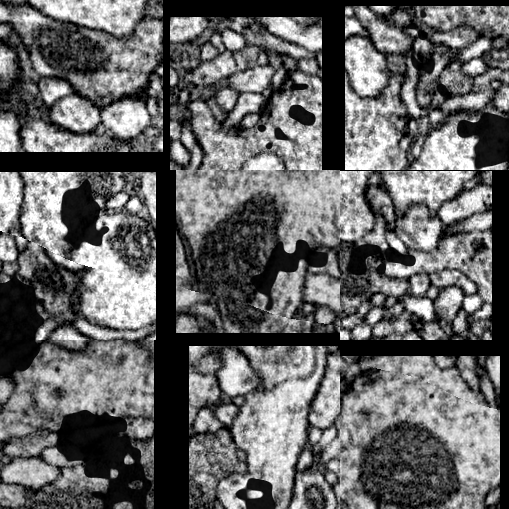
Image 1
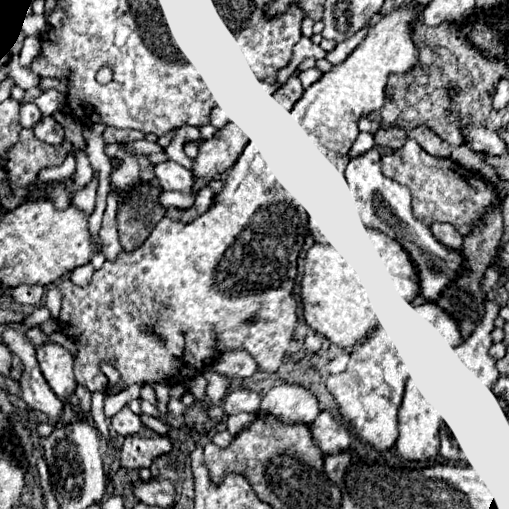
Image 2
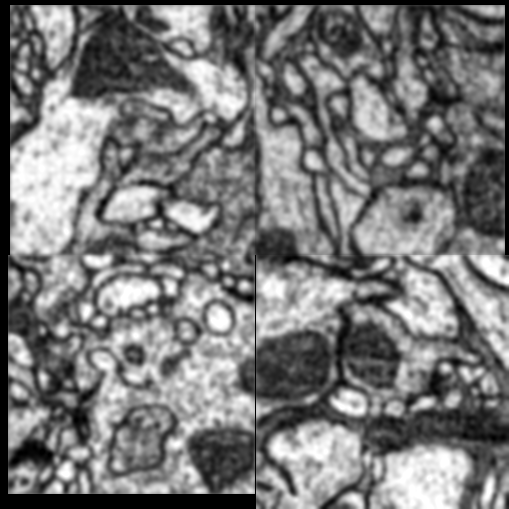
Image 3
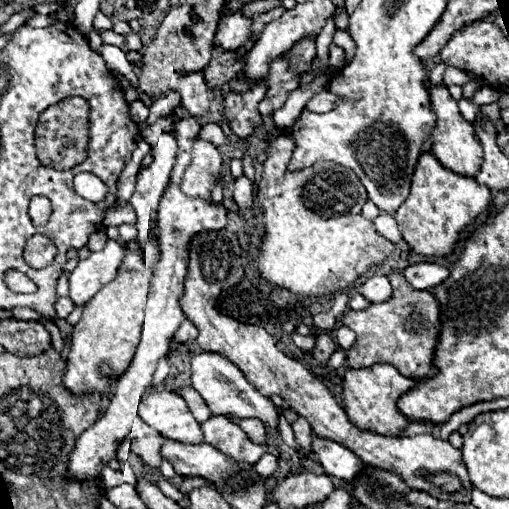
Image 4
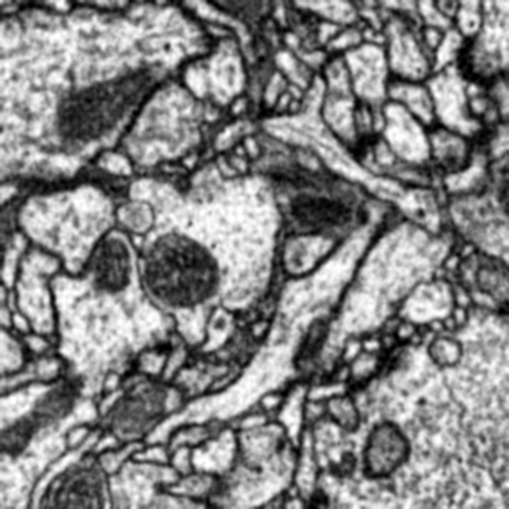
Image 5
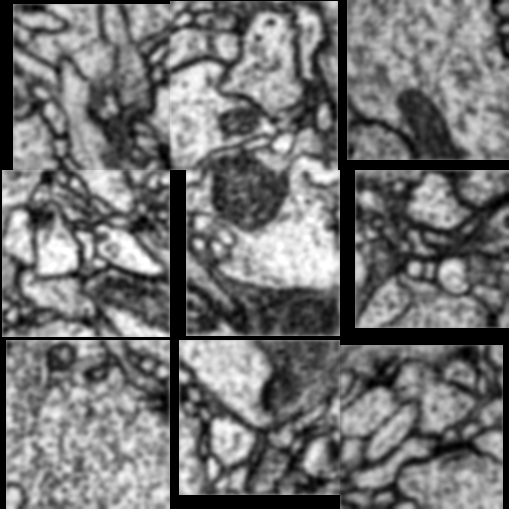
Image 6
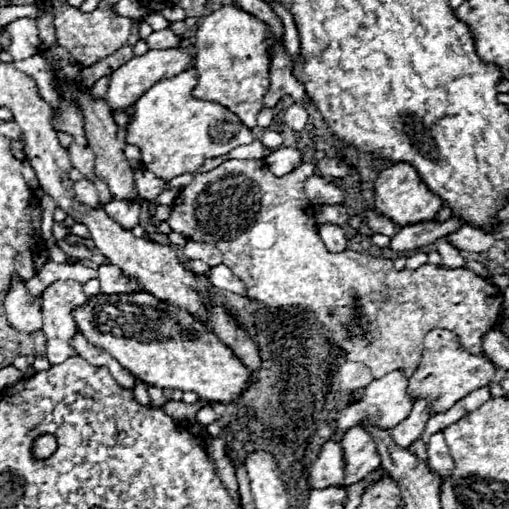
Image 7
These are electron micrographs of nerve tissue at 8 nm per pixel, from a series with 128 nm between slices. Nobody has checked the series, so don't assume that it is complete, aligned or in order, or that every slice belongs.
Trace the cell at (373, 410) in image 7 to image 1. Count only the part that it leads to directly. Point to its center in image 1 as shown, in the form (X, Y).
(368, 72)

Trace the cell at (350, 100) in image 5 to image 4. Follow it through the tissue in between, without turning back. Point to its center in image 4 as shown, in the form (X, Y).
(252, 427)

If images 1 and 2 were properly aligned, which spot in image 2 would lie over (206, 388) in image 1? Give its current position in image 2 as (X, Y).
(391, 167)

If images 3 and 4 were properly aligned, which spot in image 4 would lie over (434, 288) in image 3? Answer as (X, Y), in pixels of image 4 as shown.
(394, 416)

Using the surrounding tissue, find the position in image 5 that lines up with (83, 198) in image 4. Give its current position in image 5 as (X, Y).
(386, 384)

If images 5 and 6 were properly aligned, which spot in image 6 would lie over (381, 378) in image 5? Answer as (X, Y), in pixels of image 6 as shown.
(146, 390)

